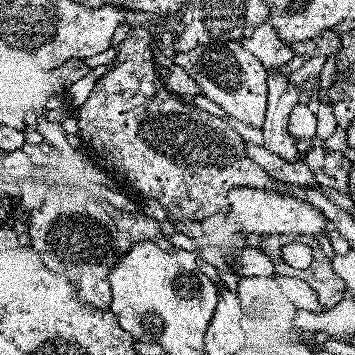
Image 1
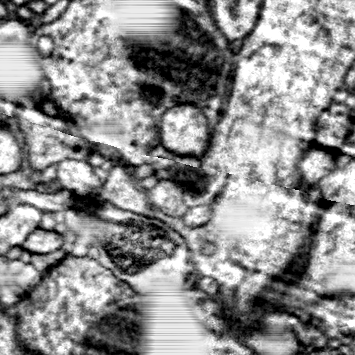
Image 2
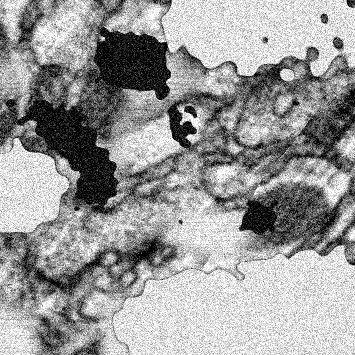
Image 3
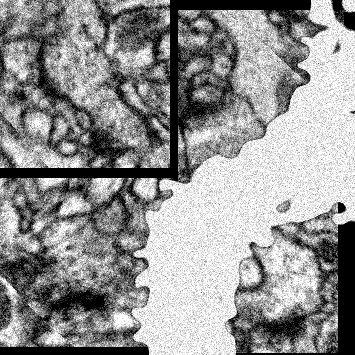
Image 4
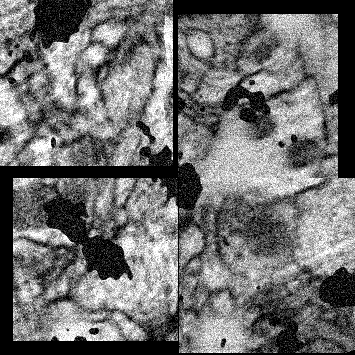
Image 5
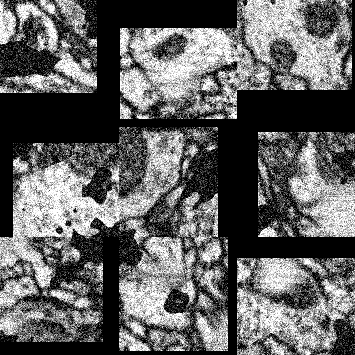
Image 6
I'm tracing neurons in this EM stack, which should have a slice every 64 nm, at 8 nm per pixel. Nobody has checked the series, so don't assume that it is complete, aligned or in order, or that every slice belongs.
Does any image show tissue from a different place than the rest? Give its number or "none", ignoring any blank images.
2

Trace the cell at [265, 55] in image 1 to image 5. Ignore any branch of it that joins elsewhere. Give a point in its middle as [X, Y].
[36, 159]

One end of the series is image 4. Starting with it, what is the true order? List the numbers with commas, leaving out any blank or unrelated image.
4, 3, 5, 6, 1

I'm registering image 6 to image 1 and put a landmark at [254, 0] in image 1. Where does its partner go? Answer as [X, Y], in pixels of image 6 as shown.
[128, 37]

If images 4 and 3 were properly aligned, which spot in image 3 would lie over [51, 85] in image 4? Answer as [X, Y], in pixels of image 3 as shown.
[67, 277]

